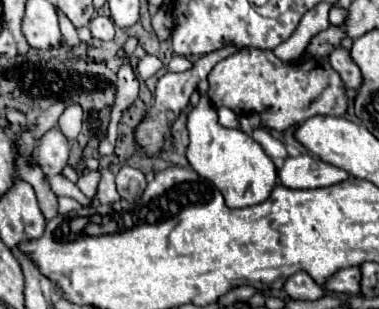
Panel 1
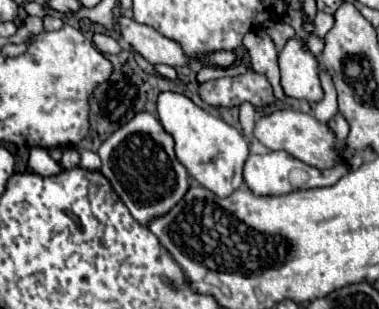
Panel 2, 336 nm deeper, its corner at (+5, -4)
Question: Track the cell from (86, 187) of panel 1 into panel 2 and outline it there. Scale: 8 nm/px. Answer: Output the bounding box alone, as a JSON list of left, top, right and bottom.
[28,148,62,176]

